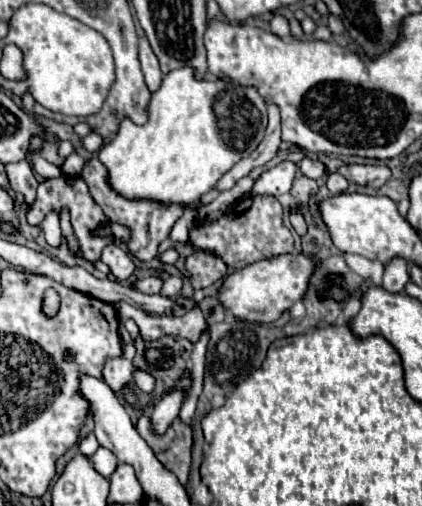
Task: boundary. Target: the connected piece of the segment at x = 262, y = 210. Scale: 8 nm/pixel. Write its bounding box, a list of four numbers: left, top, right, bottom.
[190,195,294,269]

